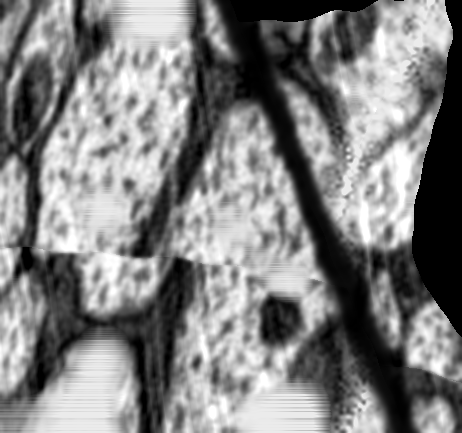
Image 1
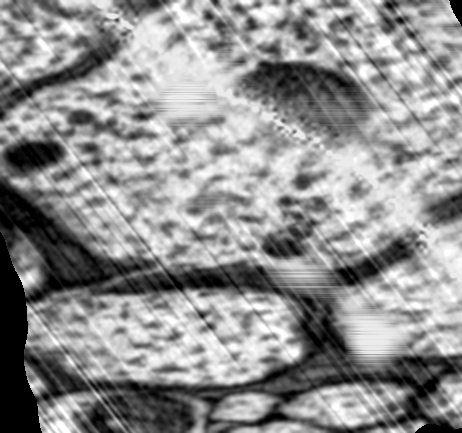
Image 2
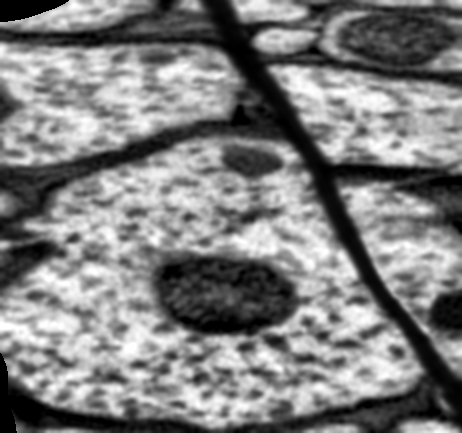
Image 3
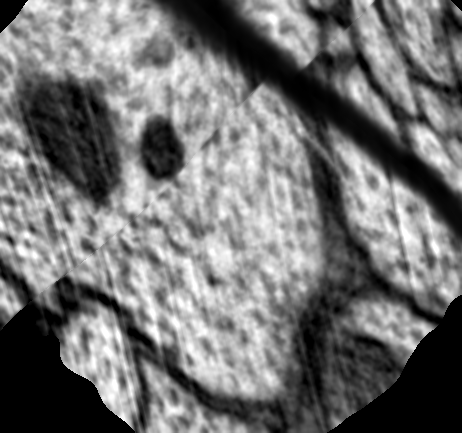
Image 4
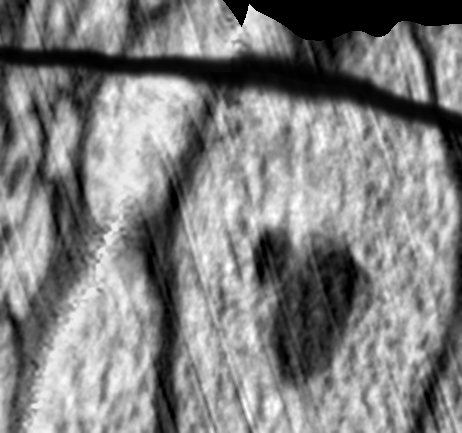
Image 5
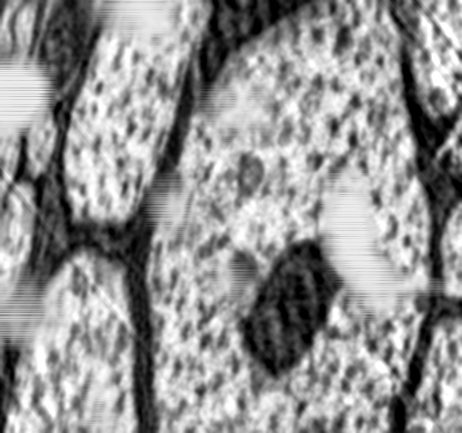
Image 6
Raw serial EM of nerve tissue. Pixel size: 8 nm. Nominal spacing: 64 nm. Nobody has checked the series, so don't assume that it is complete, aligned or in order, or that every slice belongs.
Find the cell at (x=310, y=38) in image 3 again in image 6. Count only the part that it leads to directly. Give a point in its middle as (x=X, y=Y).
(x=42, y=139)

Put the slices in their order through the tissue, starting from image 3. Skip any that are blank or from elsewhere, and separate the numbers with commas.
3, 2, 6, 5, 1, 4

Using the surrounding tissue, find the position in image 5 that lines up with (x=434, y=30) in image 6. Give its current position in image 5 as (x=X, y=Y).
(x=456, y=56)

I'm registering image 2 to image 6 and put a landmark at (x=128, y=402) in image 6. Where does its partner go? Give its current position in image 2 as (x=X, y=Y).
(x=452, y=221)

